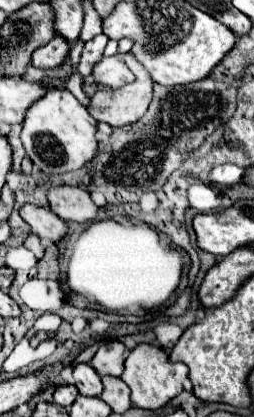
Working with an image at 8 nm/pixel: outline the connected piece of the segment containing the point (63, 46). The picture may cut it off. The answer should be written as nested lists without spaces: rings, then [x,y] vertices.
[[[55,33],[53,41],[49,41],[49,45],[43,45],[41,49],[37,49],[33,53],[31,63],[41,69],[51,69],[51,67],[61,65],[67,53],[69,53],[69,43],[59,33]]]

